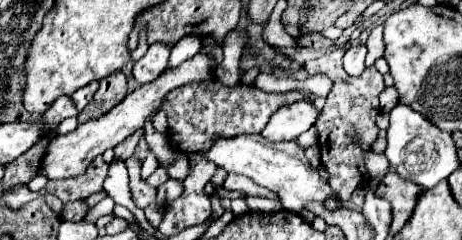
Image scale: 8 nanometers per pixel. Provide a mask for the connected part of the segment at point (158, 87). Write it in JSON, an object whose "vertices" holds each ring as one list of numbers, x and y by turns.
{"vertices":[[197,53,195,57,191,57,189,61,181,63,175,69,163,71,163,75,147,85,141,85,139,89,131,91,119,105,115,105,107,115,101,115,97,119,91,119,83,125,79,125,75,131,67,133,67,135,57,135,49,141,45,153,39,159,39,171,47,177,47,179,69,179,69,177,77,177,83,175,85,167,99,155,103,155,103,151,107,149,115,149,121,141,125,141,129,135,133,135,137,129,143,127,145,119,153,113,159,111,165,95,169,91,173,91,175,87,187,85,191,81,199,81,199,79,213,79,209,75,209,63,211,59,207,55]]}

